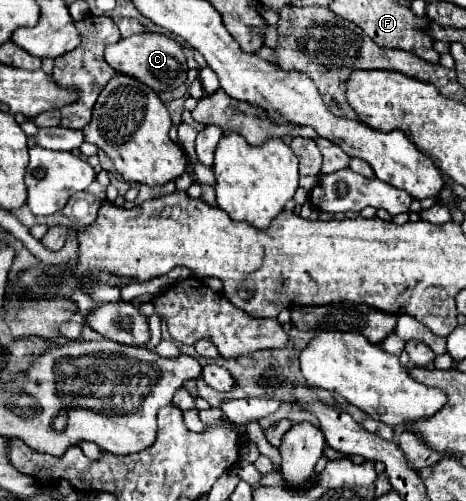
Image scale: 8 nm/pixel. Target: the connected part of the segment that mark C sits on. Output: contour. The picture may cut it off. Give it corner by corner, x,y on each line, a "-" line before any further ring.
143,32
143,34
129,36
125,40
119,40
117,44
111,44
105,48
105,60
117,74
131,76
131,78
147,84
155,92
173,90
187,82
187,60
185,60
183,48
179,42
175,42
173,38
163,36
163,34

